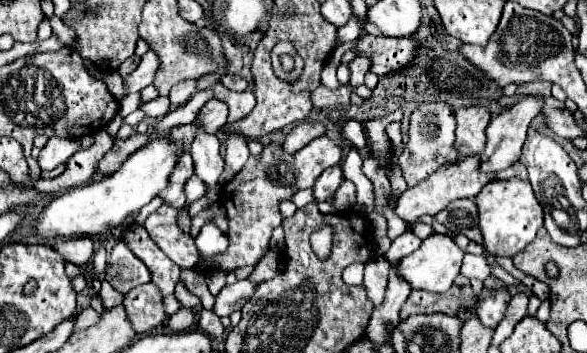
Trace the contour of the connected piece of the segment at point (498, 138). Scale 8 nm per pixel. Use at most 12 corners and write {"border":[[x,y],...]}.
{"border":[[526,95],[486,129],[480,169],[500,173],[520,157],[540,95]]}

